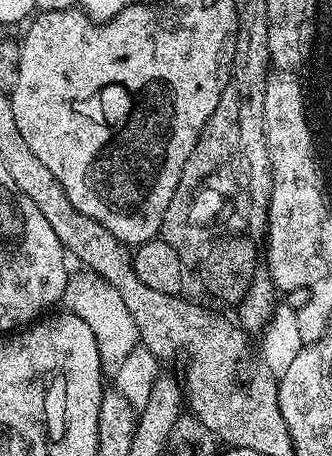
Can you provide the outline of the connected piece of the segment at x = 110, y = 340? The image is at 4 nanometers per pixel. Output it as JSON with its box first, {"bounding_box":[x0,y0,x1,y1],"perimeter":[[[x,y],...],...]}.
{"bounding_box":[63,272,139,378],"perimeter":[[[93,272],[71,275],[64,291],[63,307],[82,318],[98,342],[100,368],[107,377],[114,378],[132,350],[139,345],[137,326],[133,315],[119,297],[118,292]]]}

